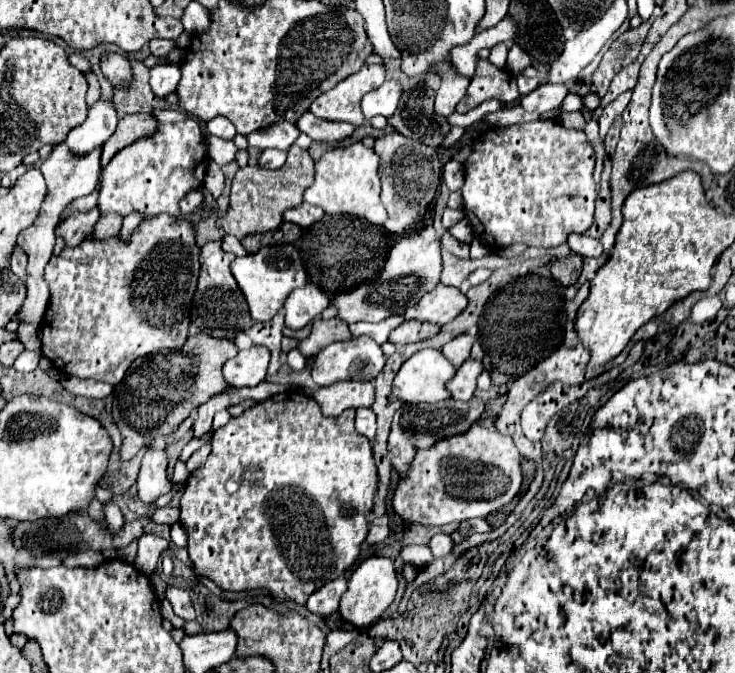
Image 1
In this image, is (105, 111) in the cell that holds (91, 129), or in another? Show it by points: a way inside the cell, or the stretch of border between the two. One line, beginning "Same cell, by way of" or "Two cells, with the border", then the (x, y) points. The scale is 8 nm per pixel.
Same cell, by way of (99, 117)

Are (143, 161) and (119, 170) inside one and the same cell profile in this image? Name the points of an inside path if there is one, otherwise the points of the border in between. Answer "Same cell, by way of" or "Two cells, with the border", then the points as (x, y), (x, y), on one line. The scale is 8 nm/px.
Same cell, by way of (131, 168)

